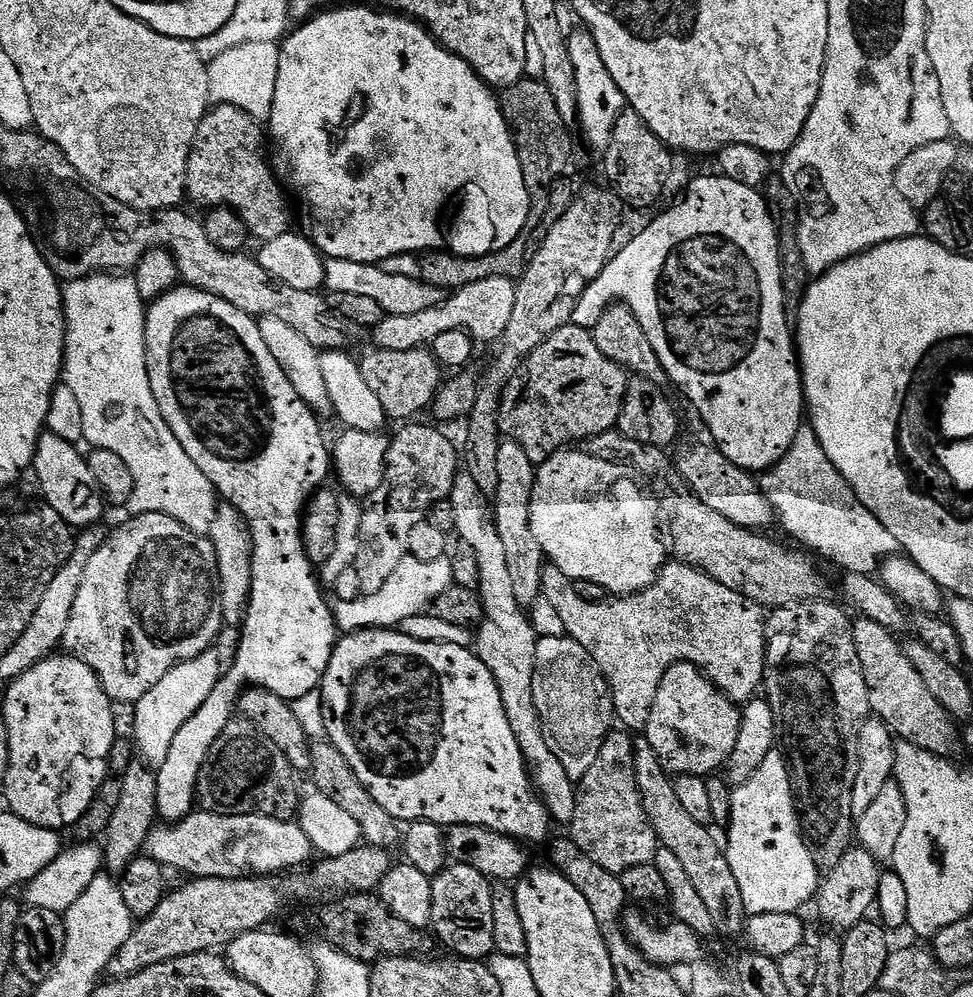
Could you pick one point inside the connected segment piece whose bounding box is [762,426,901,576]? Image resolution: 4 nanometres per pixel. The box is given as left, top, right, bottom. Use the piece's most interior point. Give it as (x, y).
(812, 501)

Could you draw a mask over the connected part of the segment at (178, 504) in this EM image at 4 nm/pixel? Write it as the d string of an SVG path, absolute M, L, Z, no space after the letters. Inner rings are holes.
M93 274L80 280L70 280L63 285L64 293L64 371L62 380L78 398L82 410L83 439L92 448L110 450L126 462L134 477L134 494L128 500L127 511L161 512L184 524L191 532L207 533L218 505L216 487L194 466L194 458L182 450L182 442L174 438L174 430L166 426L162 410L150 390L150 374L146 366L144 345L144 318L146 302L138 294L135 279L128 274Z

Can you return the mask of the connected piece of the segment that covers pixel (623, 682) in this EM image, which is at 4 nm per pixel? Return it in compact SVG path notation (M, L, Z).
M679 562L665 563L656 580L644 592L635 592L612 604L591 604L580 597L577 585L558 566L545 563L541 570L541 590L546 602L558 609L565 633L578 642L594 658L600 673L608 680L612 701L616 707L615 719L620 720L625 729L647 729L650 722L650 709L654 706L654 694L662 682L662 674L670 670L672 664L693 664L699 668L715 688L721 690L734 701L747 702L761 691L764 682L764 626L765 609L759 608L753 600L745 600L743 595L722 582L714 582L706 573L699 572Z

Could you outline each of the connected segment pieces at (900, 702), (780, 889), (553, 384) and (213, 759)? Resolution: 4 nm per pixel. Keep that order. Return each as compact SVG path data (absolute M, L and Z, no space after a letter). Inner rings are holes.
M863 618L853 623L852 633L858 658L862 662L862 674L866 674L871 715L883 722L891 730L893 737L899 738L903 743L913 744L936 756L951 757L951 752L956 748L957 725L942 702L938 702L938 698L930 694L930 689L922 682L918 670L910 666L901 643L896 642L897 637L878 626L878 622Z
M773 750L766 754L766 762L758 766L749 780L737 783L732 793L732 817L726 829L726 855L730 862L730 870L734 870L734 878L738 878L738 890L742 890L742 902L745 913L786 914L799 913L804 903L811 901L816 895L822 879L814 858L810 858L810 850L800 835L800 822L796 815L796 802L793 799L792 778L788 774L788 766L783 751Z
M567 324L562 326L554 334L550 334L550 338L546 342L542 342L542 346L538 346L534 349L529 356L522 361L518 366L516 373L508 379L507 384L504 386L504 395L500 398L500 430L501 433L509 441L517 443L518 446L526 452L530 462L535 466L545 464L548 459L561 450L567 449L569 446L577 440L577 442L583 442L594 438L598 434L603 432L613 431L619 425L620 422L620 411L622 410L622 402L626 398L626 390L628 389L628 381L630 379L629 373L624 371L622 366L618 366L618 362L614 362L610 358L606 358L602 354L602 350L598 350L597 344L594 343L594 338L592 337L591 331L587 328L579 328L576 324Z
M234 718L218 734L218 742L210 746L206 762L198 774L196 798L206 812L223 816L269 816L295 821L302 799L296 793L297 773L290 766L286 754L266 738L250 720Z

